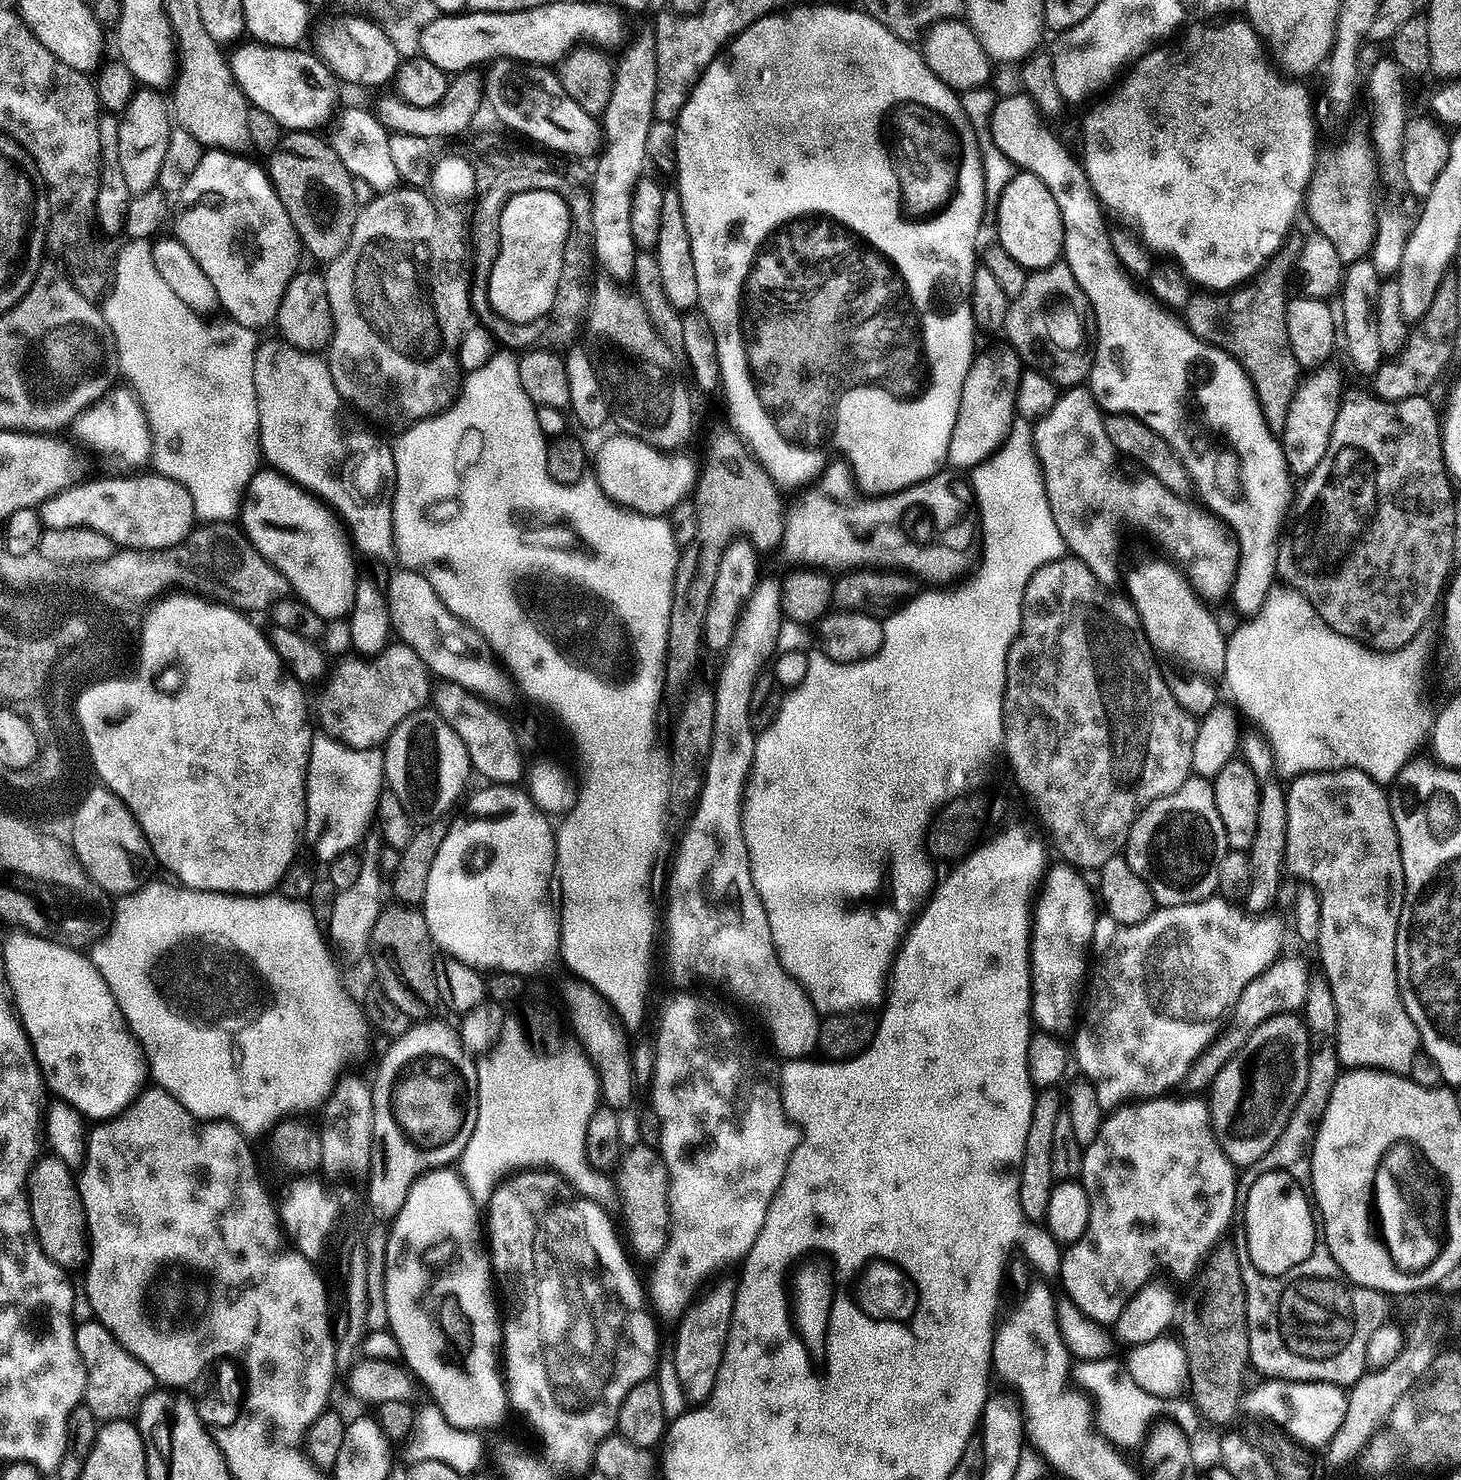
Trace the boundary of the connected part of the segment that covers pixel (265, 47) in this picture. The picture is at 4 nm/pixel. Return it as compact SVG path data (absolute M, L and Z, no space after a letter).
M241 43L239 45L241 48L236 53L231 53L230 67L238 86L244 91L244 96L248 99L251 107L258 110L266 110L266 114L270 114L274 118L274 122L280 124L281 129L293 132L320 130L320 127L328 119L331 121L337 115L336 87L338 87L338 81L319 56L311 51L308 51L309 53L303 52L303 47L300 46L275 48L269 44L247 43Z

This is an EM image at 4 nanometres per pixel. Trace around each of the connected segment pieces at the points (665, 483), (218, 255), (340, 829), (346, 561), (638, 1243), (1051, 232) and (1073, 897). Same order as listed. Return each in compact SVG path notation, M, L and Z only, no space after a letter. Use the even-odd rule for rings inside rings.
M615 435L606 437L600 449L594 452L595 483L614 503L644 516L664 516L693 495L698 475L697 461L680 456L684 454L669 455L633 436Z
M205 151L197 168L175 197L170 228L176 231L173 232L175 239L186 246L190 258L194 258L194 262L202 266L206 278L210 278L214 294L218 294L220 308L228 315L225 317L243 328L261 330L275 321L282 294L286 294L286 286L301 267L302 245L267 171L248 158L234 152Z
M313 735L306 774L306 818L303 830L303 835L312 839L313 854L323 862L330 862L335 856L353 851L369 835L371 828L368 827L373 827L378 798L385 788L384 754L380 748L351 748L330 736Z
M257 470L244 491L239 527L249 542L284 575L298 599L326 622L343 621L354 606L356 560L339 516L318 496L275 470Z
M639 1142L633 1144L633 1148L628 1153L625 1151L615 1165L614 1192L620 1195L620 1212L624 1215L624 1228L628 1231L626 1244L631 1255L652 1262L659 1256L667 1240L668 1171L655 1147Z
M1023 170L1010 178L1006 190L1002 190L1002 202L998 202L994 236L1015 262L1027 270L1045 268L1061 259L1064 250L1062 214L1058 202L1054 202L1054 194L1046 190L1046 182L1042 182L1042 178Z
M1056 862L1049 870L1048 877L1040 888L1040 897L1037 900L1035 897L1034 911L1030 916L1031 1012L1039 1031L1053 1034L1073 1031L1074 1021L1078 1016L1078 1001L1090 968L1090 945L1098 915L1097 909L1092 909L1092 900L1094 904L1093 889L1086 886L1083 875L1064 862Z

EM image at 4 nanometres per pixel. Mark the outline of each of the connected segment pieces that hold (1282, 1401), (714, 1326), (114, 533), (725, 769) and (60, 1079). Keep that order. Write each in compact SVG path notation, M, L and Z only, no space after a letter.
M1265 1379L1253 1392L1245 1391L1240 1398L1240 1408L1254 1416L1273 1420L1289 1437L1305 1449L1327 1449L1330 1438L1338 1434L1342 1418L1346 1418L1347 1391L1341 1385L1309 1380Z
M731 1279L723 1280L716 1282L721 1284L713 1283L684 1313L678 1324L680 1330L676 1334L676 1345L670 1351L682 1384L682 1392L687 1403L692 1406L699 1406L708 1401L710 1390L714 1390L714 1378L718 1378L718 1366L722 1366L722 1350L726 1346L726 1334L730 1318L734 1314L736 1297L735 1283Z
M159 474L152 476L112 476L109 480L85 479L79 484L70 486L58 494L54 494L47 502L41 504L38 511L45 528L66 530L70 526L98 530L98 534L106 534L117 549L135 550L137 552L153 552L159 548L169 548L185 540L198 521L194 502L190 494L178 482Z
M745 604L736 621L732 641L723 653L720 673L714 683L714 730L708 751L706 767L702 772L702 783L696 813L676 848L676 861L668 876L668 909L662 912L662 928L668 931L668 968L680 984L691 980L705 980L733 996L744 1008L749 1008L760 1019L772 1048L785 1061L808 1058L817 1051L821 1017L810 1002L803 986L780 964L774 950L774 938L770 938L770 922L754 890L754 878L748 865L748 847L742 827L742 803L748 771L752 766L757 733L752 732L754 721L750 702L756 680L777 651L776 639L780 632L772 628L772 608L768 604Z
M16 930L13 933L13 936L9 938L4 946L4 968L2 968L2 972L8 978L8 987L12 990L12 999L16 1011L21 1024L26 1030L28 1041L32 1044L40 1073L44 1075L47 1091L53 1097L65 1100L70 1106L74 1106L89 1121L111 1120L112 1117L119 1114L123 1108L128 1107L140 1095L146 1081L149 1079L150 1073L148 1062L144 1059L144 1049L140 1047L136 1035L128 1029L128 1023L114 998L114 994L110 994L110 986L106 986L102 974L93 966L91 959L83 951L70 948L67 944L57 944L54 940L44 940L40 936L33 936L23 930Z

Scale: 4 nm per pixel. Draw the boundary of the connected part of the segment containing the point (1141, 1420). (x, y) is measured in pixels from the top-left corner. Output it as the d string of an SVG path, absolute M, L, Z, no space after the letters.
M1116 1358L1079 1361L1074 1368L1074 1378L1075 1374L1075 1387L1087 1394L1094 1405L1094 1424L1100 1435L1121 1450L1139 1449L1149 1431L1150 1423L1160 1412L1160 1397L1142 1390L1142 1386L1138 1386L1134 1378L1130 1378L1127 1367L1121 1361L1119 1364Z

